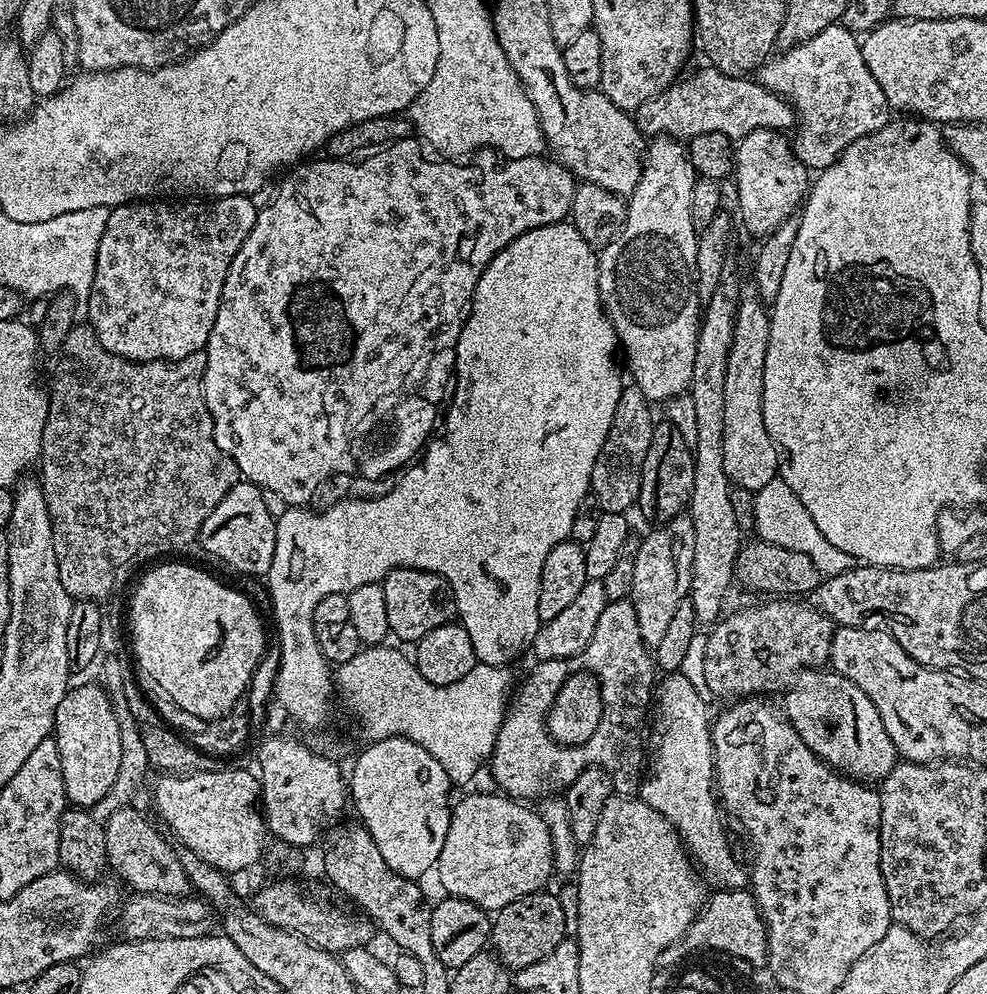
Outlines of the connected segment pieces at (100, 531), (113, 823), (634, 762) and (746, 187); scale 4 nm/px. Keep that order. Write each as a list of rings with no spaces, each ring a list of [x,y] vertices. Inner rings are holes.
[[[53,295],[48,300],[48,304],[46,320],[38,329],[38,348],[43,355],[45,352],[46,355],[52,356],[61,347],[61,356],[60,361],[56,364],[56,369],[52,372],[52,389],[47,389],[46,392],[48,417],[40,447],[38,483],[46,498],[54,538],[54,558],[58,562],[58,578],[62,578],[62,586],[66,590],[66,594],[70,594],[73,601],[103,602],[102,600],[119,586],[120,580],[130,579],[129,581],[131,581],[137,575],[136,568],[143,569],[149,562],[171,557],[168,556],[171,552],[180,552],[187,544],[195,545],[200,535],[202,522],[206,520],[210,510],[214,510],[214,506],[218,506],[218,502],[222,502],[222,498],[237,484],[241,479],[241,474],[236,469],[232,457],[222,451],[214,438],[212,419],[204,401],[204,371],[208,357],[207,351],[195,352],[181,360],[142,360],[139,362],[127,360],[118,354],[110,354],[110,350],[106,350],[102,346],[102,342],[98,342],[91,324],[81,322],[72,328],[74,300],[71,295]]]
[[[129,806],[110,814],[110,818],[105,820],[103,825],[108,868],[116,871],[132,890],[173,898],[189,895],[190,885],[186,878],[186,870],[182,870],[177,849],[172,849],[164,841],[159,830],[136,809],[136,806]]]
[[[625,598],[622,600],[609,600],[606,610],[602,610],[602,614],[598,614],[598,622],[594,626],[594,634],[590,638],[590,642],[584,647],[582,653],[583,667],[591,672],[597,680],[600,681],[600,693],[602,694],[602,722],[598,722],[598,730],[594,730],[594,734],[590,734],[590,738],[584,744],[574,744],[571,746],[561,746],[548,735],[548,727],[546,725],[546,717],[552,708],[554,698],[558,694],[558,690],[568,681],[568,677],[574,671],[574,664],[572,660],[541,660],[535,666],[536,669],[525,678],[520,684],[520,689],[513,691],[510,696],[510,703],[507,705],[503,720],[500,721],[500,729],[496,734],[496,741],[490,757],[490,768],[492,764],[492,780],[497,784],[501,793],[507,794],[513,798],[526,798],[524,796],[540,796],[539,798],[547,797],[549,794],[559,793],[561,790],[567,789],[570,782],[574,782],[574,778],[578,778],[578,774],[582,774],[584,768],[598,767],[605,768],[612,779],[612,790],[617,796],[627,796],[629,798],[635,797],[640,790],[640,782],[642,773],[646,768],[646,721],[650,716],[650,709],[654,704],[654,685],[658,680],[658,672],[654,667],[654,656],[648,647],[642,642],[642,633],[638,630],[638,614],[634,614],[634,606],[631,599]]]
[[[767,128],[766,130],[754,130],[750,134],[746,134],[743,138],[735,145],[734,148],[734,181],[736,180],[736,200],[740,203],[740,220],[744,223],[744,228],[752,236],[758,236],[757,238],[765,238],[774,234],[776,230],[783,223],[793,219],[797,215],[798,209],[803,205],[808,190],[810,187],[810,169],[804,165],[801,160],[796,156],[796,149],[790,143],[789,137],[784,132],[776,132],[773,128]]]

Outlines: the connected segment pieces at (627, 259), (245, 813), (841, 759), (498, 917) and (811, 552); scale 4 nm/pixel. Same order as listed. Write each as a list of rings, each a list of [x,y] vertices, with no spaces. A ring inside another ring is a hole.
[[[656,138],[647,145],[643,153],[644,169],[638,178],[638,186],[632,191],[632,195],[626,204],[624,214],[624,225],[620,232],[612,239],[605,248],[599,249],[596,265],[598,266],[598,290],[600,291],[600,302],[604,306],[604,314],[612,324],[616,332],[616,342],[622,353],[622,360],[628,363],[628,372],[632,375],[631,383],[642,390],[642,394],[650,402],[667,402],[676,399],[677,396],[688,392],[688,383],[694,374],[694,350],[696,339],[700,333],[700,322],[702,319],[702,297],[698,291],[696,279],[696,255],[698,254],[698,229],[694,226],[694,218],[690,218],[690,198],[694,194],[694,186],[697,182],[697,174],[690,162],[685,145],[675,138]]]
[[[222,766],[213,772],[191,772],[188,776],[164,774],[159,779],[156,808],[187,851],[198,854],[202,862],[210,862],[210,866],[225,874],[244,872],[259,862],[266,829],[257,807],[260,781],[255,771]]]
[[[823,667],[806,668],[788,685],[783,696],[784,715],[798,730],[802,742],[825,764],[861,782],[885,780],[894,770],[898,762],[894,742],[886,734],[886,726],[882,726],[874,702],[850,678]]]
[[[549,890],[526,894],[525,897],[515,898],[505,908],[495,913],[492,921],[490,937],[491,951],[504,963],[505,968],[515,970],[531,966],[546,958],[558,946],[558,942],[566,939],[564,927],[569,927],[570,920],[564,917],[564,904]]]
[[[782,479],[771,480],[761,492],[755,493],[752,502],[752,518],[754,521],[754,532],[759,539],[774,546],[782,546],[786,550],[798,550],[798,554],[806,554],[810,562],[820,572],[821,577],[827,578],[837,576],[853,567],[854,561],[850,554],[838,550],[838,546],[832,545],[822,535],[822,530],[814,526],[814,518],[810,518],[810,510],[798,502],[798,494],[786,486]]]

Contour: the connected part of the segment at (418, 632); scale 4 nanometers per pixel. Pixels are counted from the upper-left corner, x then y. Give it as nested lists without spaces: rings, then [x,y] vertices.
[[[394,568],[382,583],[386,594],[386,622],[393,637],[415,642],[456,616],[456,599],[452,596],[452,587],[438,574],[417,568]]]

